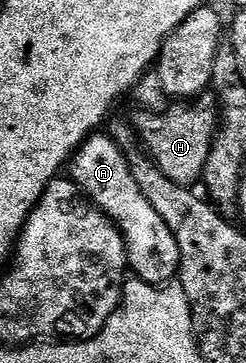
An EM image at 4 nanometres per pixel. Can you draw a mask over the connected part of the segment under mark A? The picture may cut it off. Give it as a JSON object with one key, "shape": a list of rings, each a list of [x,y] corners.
{"shape":[[[109,133],[91,134],[74,153],[68,174],[121,232],[122,239],[126,241],[126,261],[133,277],[153,286],[169,283],[178,273],[180,244],[176,244],[176,236],[172,236],[172,228],[164,224],[160,212],[156,212],[156,208],[148,204],[144,192],[140,192],[140,184],[136,184],[136,176],[132,176],[132,168],[124,152],[110,139]]]}

